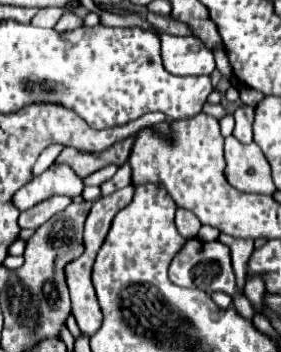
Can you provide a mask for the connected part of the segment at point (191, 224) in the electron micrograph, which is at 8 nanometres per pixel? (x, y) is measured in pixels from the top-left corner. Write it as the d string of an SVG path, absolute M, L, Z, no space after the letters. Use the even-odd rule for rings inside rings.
M177 208L175 224L177 230L181 232L181 236L185 236L185 238L197 238L197 232L201 228L201 222L189 210L183 208Z

